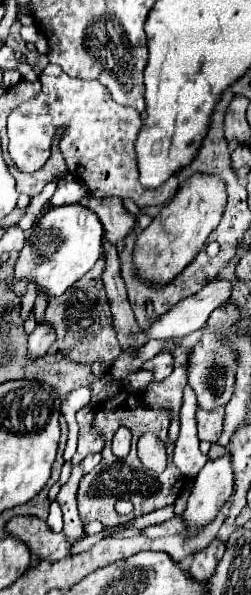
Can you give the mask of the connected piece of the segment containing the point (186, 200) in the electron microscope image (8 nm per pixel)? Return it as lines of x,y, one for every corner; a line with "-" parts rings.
208,172
192,174
188,182
176,192
176,196
166,206
162,206
160,214
150,222
150,226
138,234
134,248
134,266
138,274
152,280
154,284
166,284
178,272
182,272
220,222
226,208
226,198
226,184
220,176

